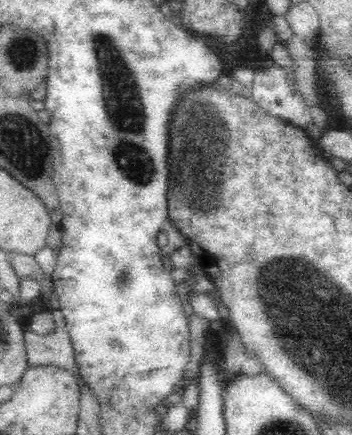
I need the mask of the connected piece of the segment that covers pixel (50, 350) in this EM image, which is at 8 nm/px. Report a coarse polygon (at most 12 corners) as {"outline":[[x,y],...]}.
{"outline":[[54,309],[57,330],[39,334],[26,325],[29,366],[49,363],[76,374],[66,322]]}

